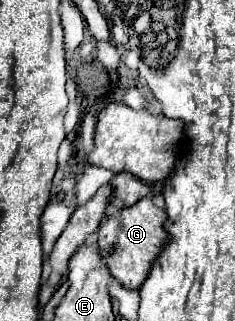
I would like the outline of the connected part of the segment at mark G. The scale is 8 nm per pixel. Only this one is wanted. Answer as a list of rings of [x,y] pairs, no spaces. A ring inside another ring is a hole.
[[[145,196],[137,204],[119,210],[115,216],[107,216],[105,222],[99,226],[97,244],[101,248],[101,258],[107,264],[111,276],[117,278],[123,286],[137,290],[147,278],[153,260],[167,242],[167,232],[163,228],[163,222],[165,222],[165,210],[157,208],[151,196]]]

